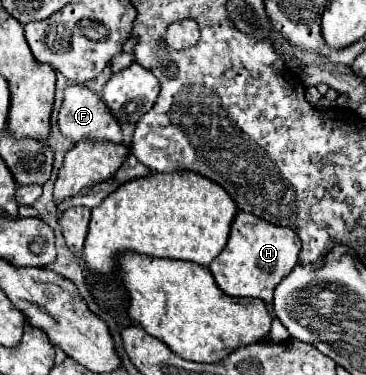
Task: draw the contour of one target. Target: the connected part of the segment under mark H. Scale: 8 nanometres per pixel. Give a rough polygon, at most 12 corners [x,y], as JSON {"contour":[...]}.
{"contour":[[239,211],[209,271],[231,297],[273,301],[301,241]]}

